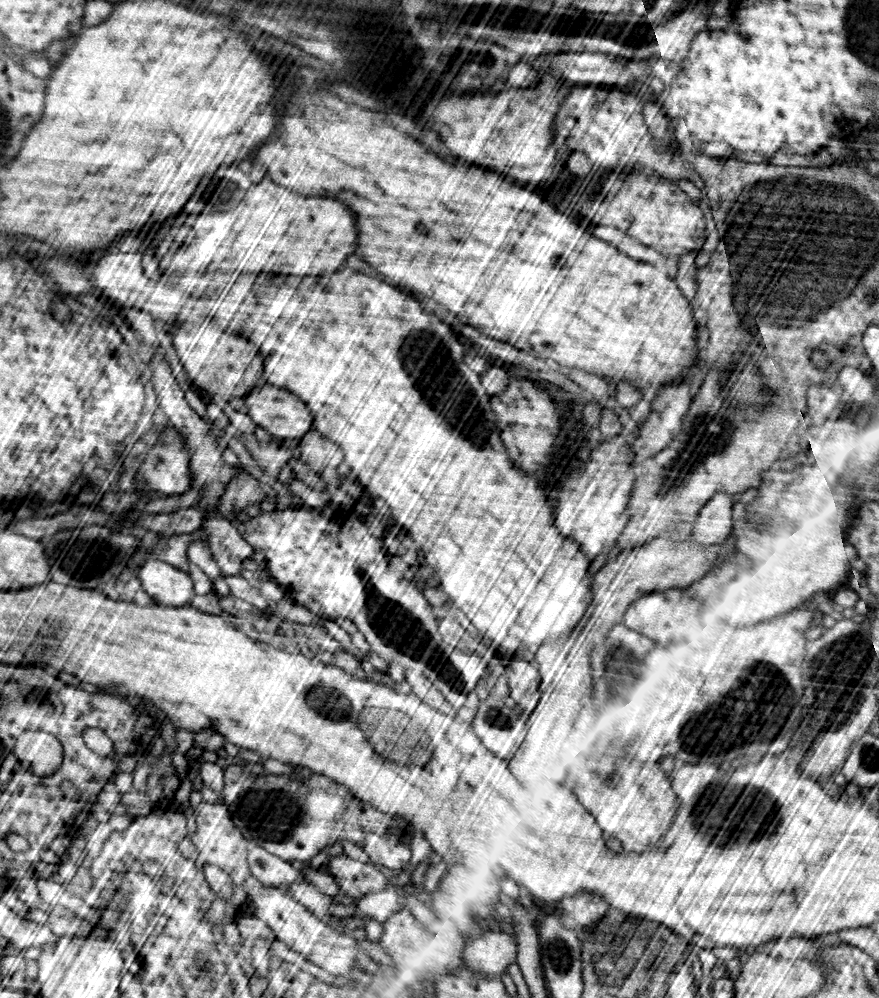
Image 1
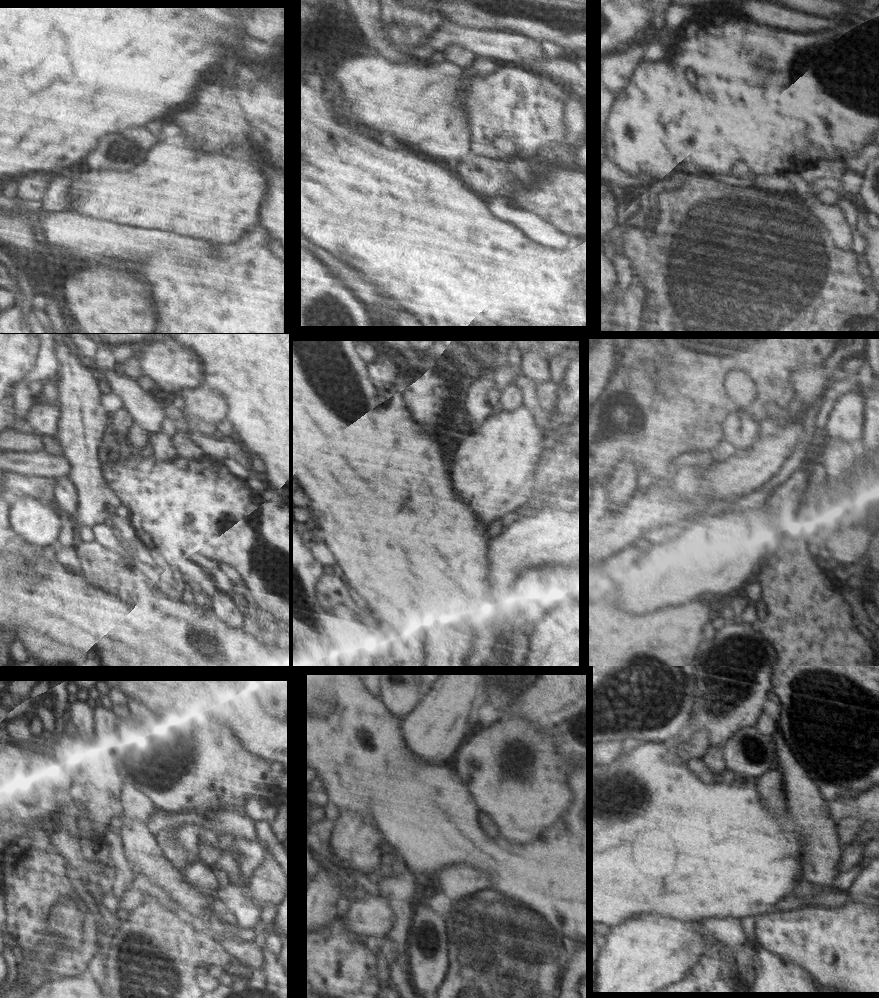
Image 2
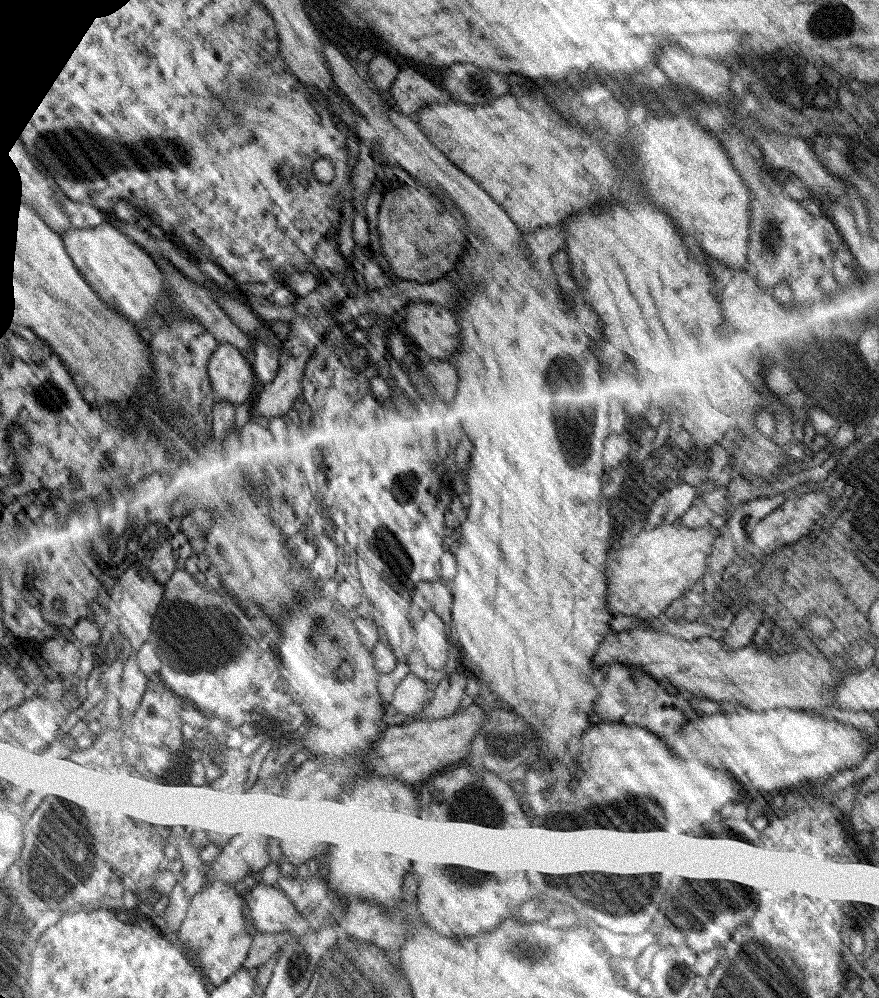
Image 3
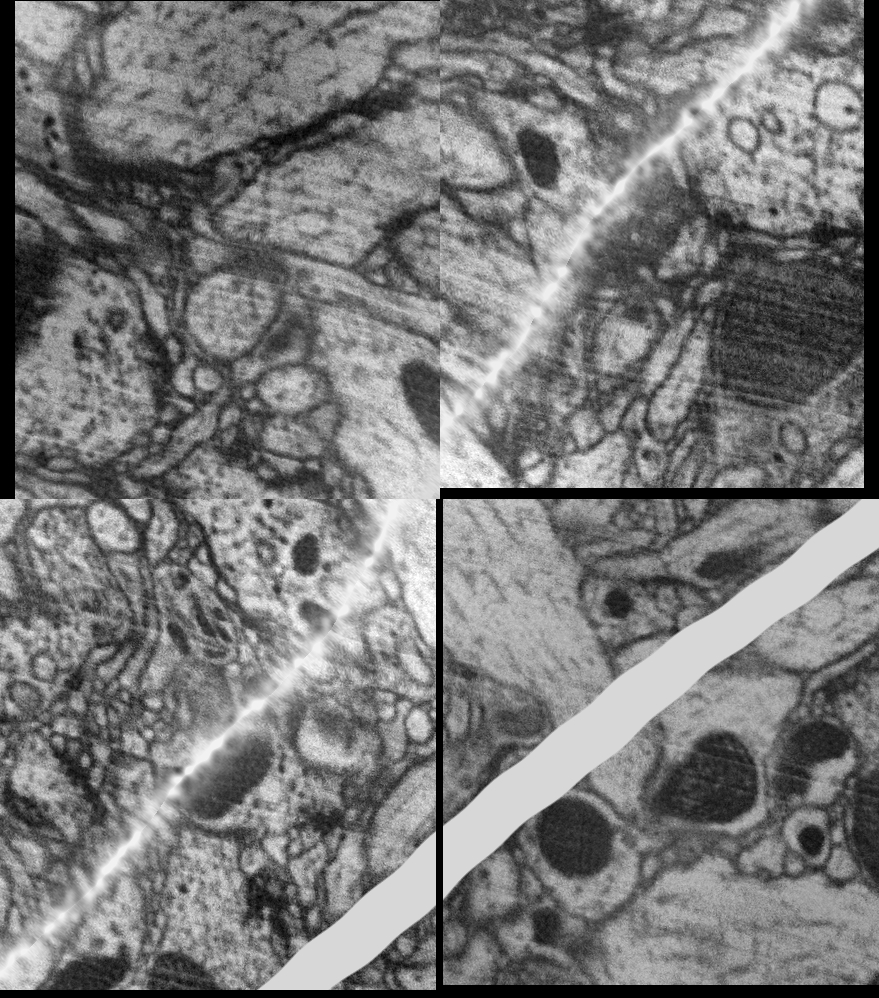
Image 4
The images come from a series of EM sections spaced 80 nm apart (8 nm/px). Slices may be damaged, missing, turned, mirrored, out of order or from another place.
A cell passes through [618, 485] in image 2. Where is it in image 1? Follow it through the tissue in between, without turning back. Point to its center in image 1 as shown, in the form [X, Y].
[715, 523]

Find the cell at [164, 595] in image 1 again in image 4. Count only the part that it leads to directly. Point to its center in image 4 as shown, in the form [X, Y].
[113, 530]

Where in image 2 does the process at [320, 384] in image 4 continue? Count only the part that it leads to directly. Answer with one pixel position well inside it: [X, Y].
[170, 366]

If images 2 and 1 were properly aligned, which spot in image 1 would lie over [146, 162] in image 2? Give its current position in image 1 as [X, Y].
[245, 202]

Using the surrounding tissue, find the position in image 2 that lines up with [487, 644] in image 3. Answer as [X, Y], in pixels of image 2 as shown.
[400, 604]

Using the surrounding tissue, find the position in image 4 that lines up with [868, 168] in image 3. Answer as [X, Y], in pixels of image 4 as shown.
[588, 44]

